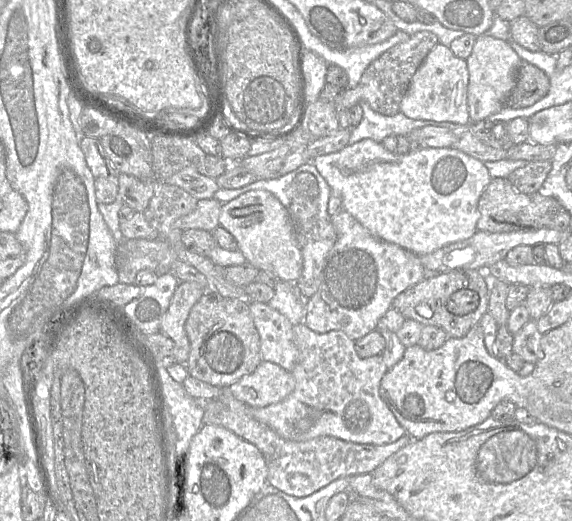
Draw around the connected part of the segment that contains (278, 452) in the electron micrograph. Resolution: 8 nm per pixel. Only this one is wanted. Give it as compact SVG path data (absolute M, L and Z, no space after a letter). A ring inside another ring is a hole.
M228 389L214 400L205 402L203 425L224 427L243 440L255 445L268 467L267 484L295 497L306 497L342 477L372 474L387 458L414 440L405 434L387 445L360 444L332 436L319 436L306 441L292 441L279 436L268 426L248 414L248 407L234 398Z

